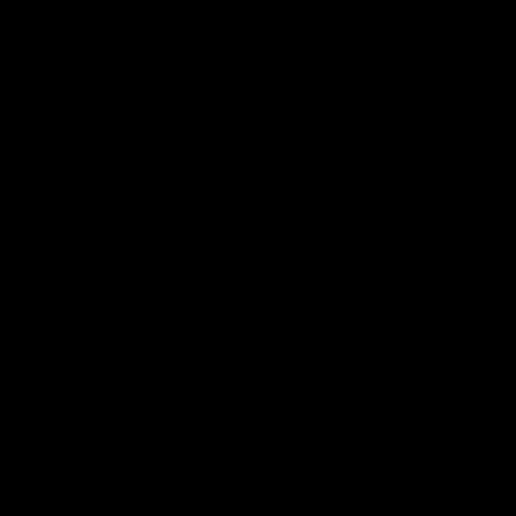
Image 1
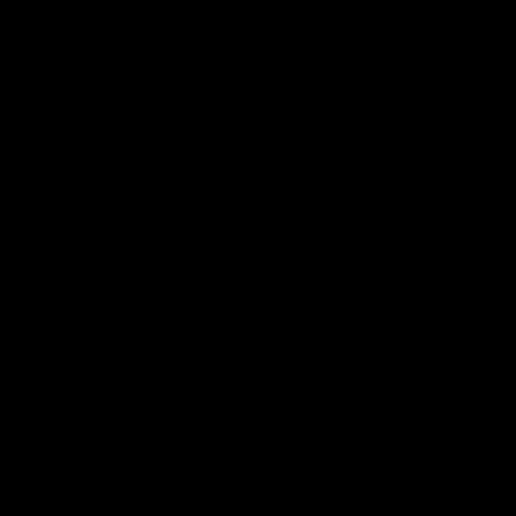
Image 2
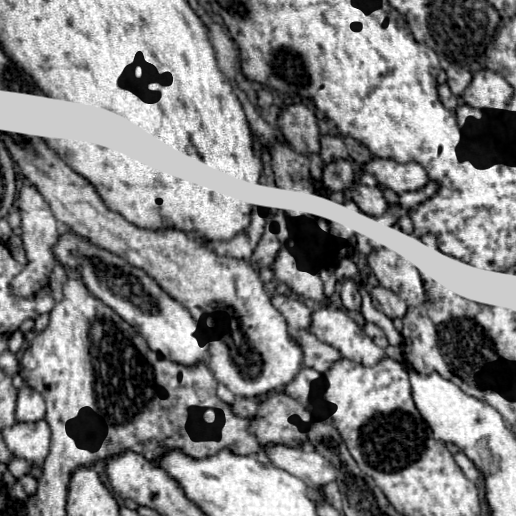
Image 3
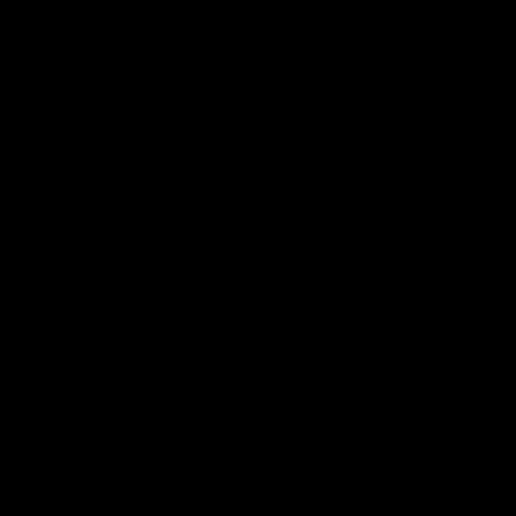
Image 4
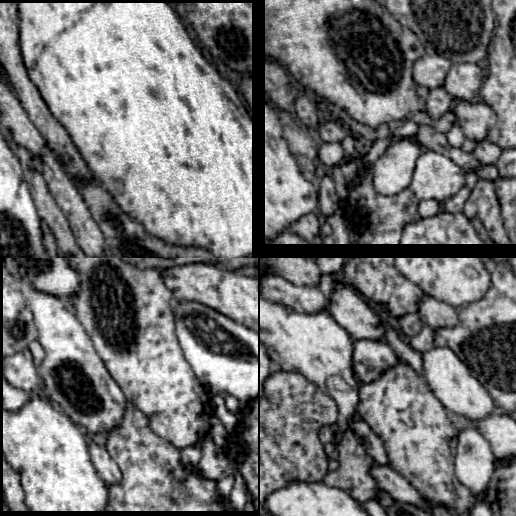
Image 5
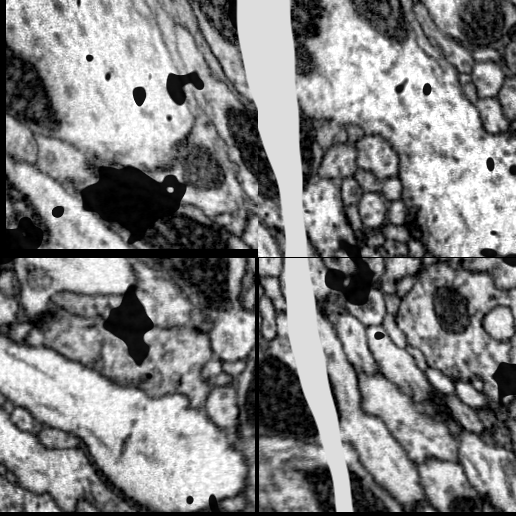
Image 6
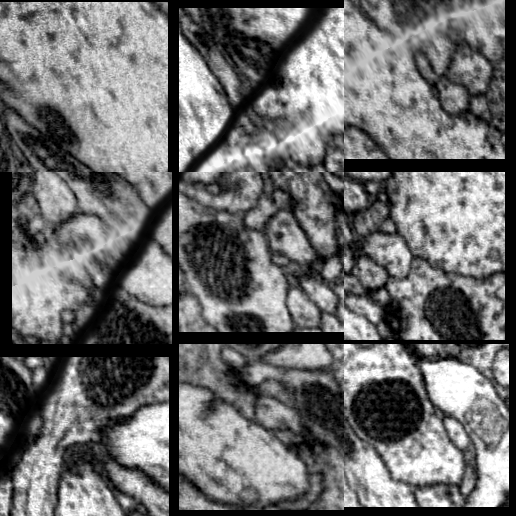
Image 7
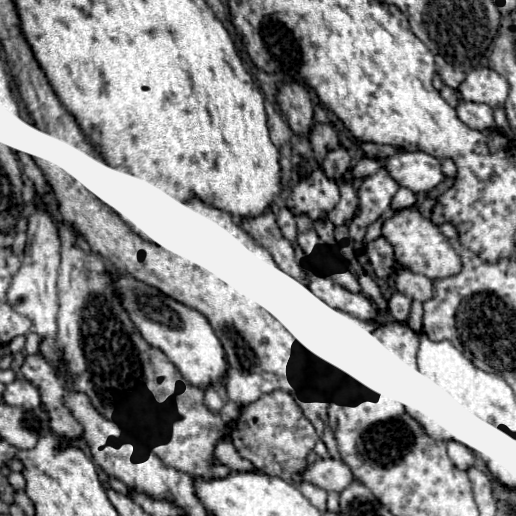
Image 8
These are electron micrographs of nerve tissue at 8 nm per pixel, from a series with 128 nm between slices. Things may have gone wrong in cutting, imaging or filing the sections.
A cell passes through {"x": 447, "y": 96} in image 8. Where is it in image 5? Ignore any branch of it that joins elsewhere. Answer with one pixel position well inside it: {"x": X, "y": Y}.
{"x": 439, "y": 101}

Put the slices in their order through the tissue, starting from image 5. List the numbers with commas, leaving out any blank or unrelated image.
5, 8, 3, 7, 6

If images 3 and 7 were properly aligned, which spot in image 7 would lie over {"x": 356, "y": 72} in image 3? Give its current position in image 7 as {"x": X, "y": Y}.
{"x": 333, "y": 78}

